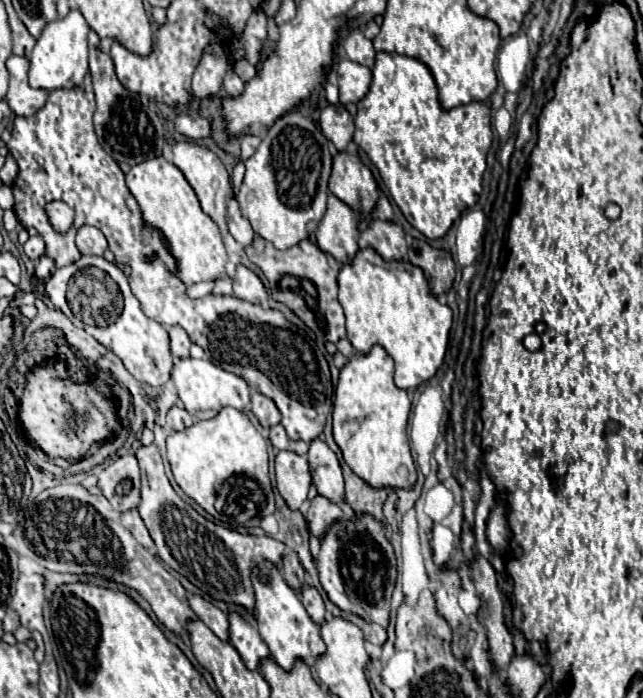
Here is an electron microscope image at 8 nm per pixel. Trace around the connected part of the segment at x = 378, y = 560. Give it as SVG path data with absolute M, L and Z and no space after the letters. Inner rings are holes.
M355 513L351 519L333 521L321 537L321 551L315 563L325 593L339 609L387 627L391 593L397 581L397 563L393 545L385 535L385 525L379 519Z

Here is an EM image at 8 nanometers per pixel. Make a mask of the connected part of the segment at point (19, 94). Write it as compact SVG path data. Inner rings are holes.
M11 55L7 59L7 69L9 69L9 91L7 91L7 103L13 109L15 115L35 115L39 107L45 105L49 91L45 89L33 89L27 81L27 71L29 71L29 59Z

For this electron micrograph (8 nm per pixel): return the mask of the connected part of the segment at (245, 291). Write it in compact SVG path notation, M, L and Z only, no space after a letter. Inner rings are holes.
M239 265L233 277L233 293L249 303L257 303L257 305L267 305L267 289L263 285L263 281L257 277L257 273L253 273L251 269L247 269L245 265Z

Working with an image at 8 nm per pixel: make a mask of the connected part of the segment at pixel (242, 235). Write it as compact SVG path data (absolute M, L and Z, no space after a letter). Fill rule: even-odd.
M231 199L227 203L227 223L229 223L229 233L235 237L237 243L241 243L243 247L249 247L255 239L255 231L249 225L249 221L241 215L239 205L235 199Z

